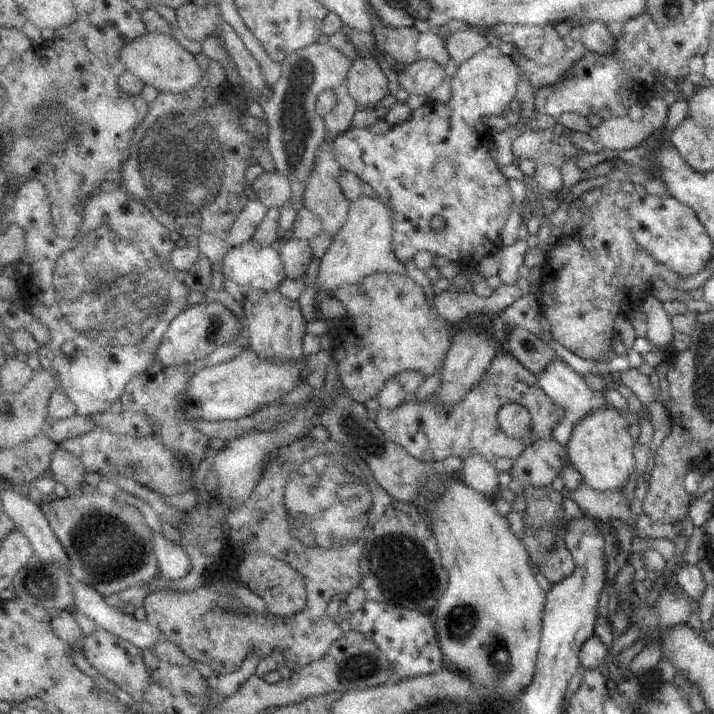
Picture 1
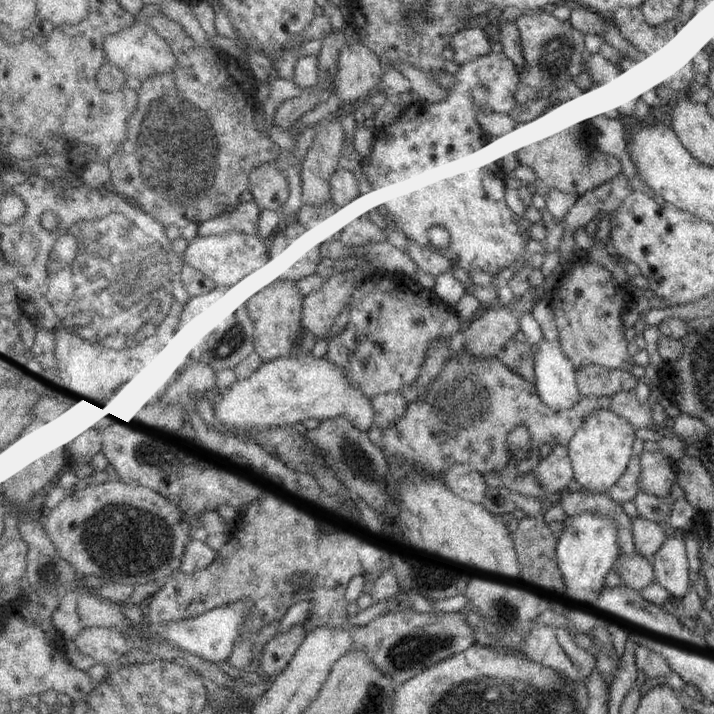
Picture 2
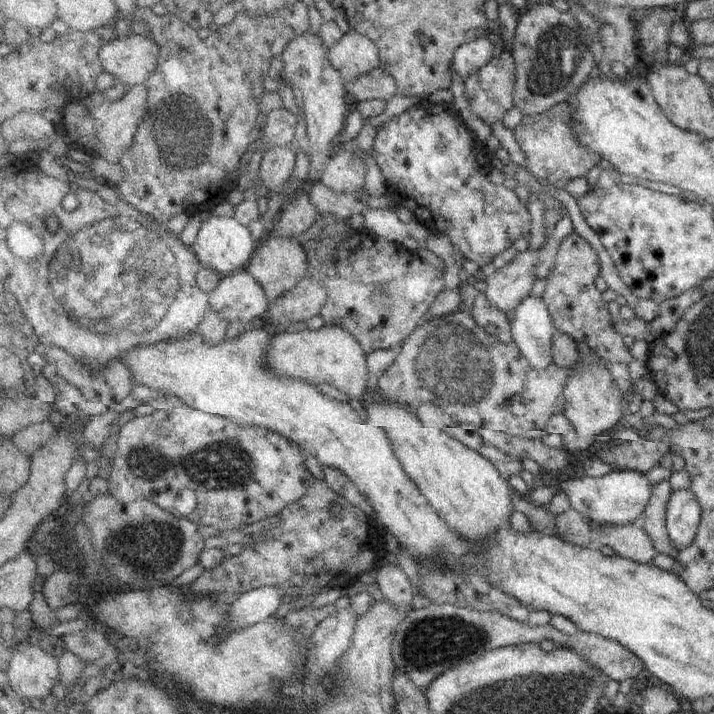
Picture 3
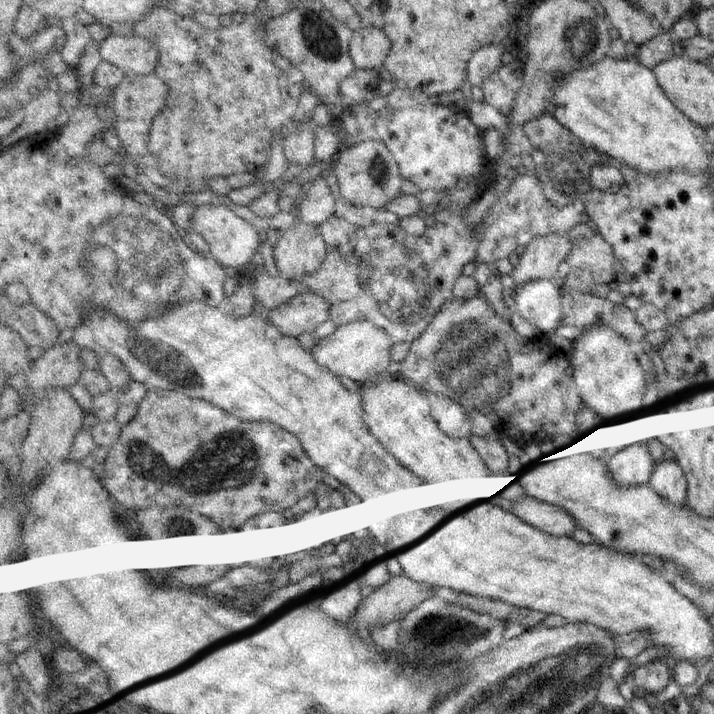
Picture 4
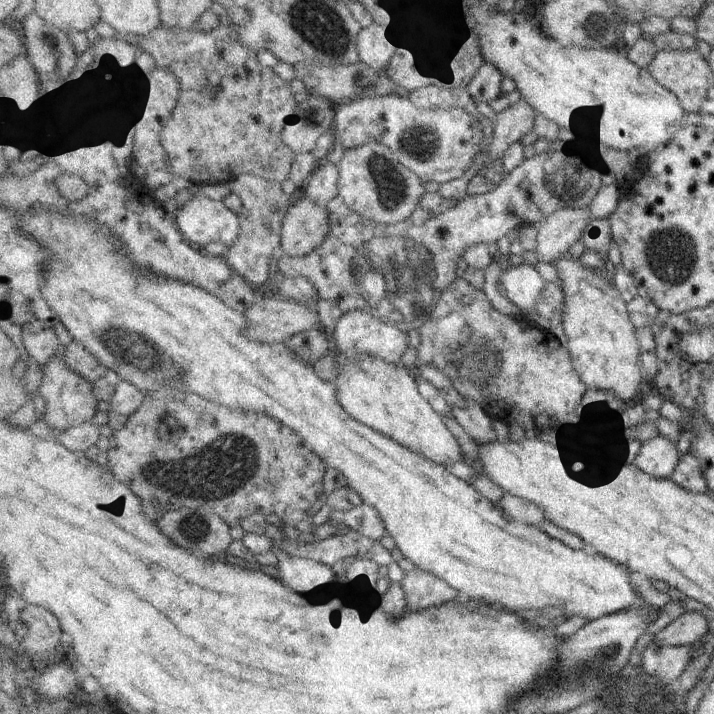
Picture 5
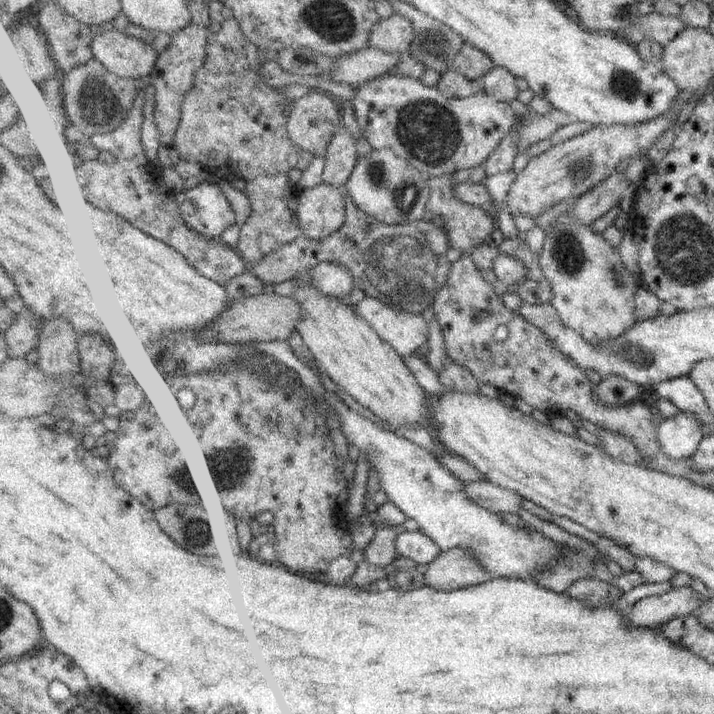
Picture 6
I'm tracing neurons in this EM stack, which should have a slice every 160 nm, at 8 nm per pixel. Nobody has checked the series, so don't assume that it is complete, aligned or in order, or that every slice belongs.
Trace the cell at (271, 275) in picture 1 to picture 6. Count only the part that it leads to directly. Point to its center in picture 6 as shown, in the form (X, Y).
(207, 209)

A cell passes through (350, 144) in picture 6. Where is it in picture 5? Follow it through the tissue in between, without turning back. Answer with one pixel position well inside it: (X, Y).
(325, 186)

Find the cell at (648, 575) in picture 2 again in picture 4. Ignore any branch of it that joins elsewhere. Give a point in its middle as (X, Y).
(556, 521)

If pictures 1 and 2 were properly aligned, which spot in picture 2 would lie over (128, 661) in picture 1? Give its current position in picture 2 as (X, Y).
(134, 656)

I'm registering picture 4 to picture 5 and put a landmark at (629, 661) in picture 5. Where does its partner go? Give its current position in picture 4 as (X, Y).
(625, 655)

